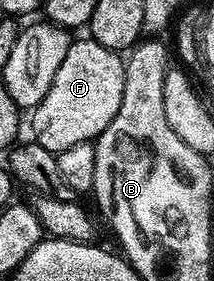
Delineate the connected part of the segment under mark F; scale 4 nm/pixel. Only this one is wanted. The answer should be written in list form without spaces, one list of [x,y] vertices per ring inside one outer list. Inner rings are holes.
[[[93,39],[85,40],[71,40],[68,55],[64,55],[64,63],[60,63],[52,87],[48,87],[48,95],[44,95],[41,103],[32,110],[33,140],[53,153],[68,151],[68,147],[76,147],[76,143],[94,141],[104,127],[116,119],[116,111],[120,111],[126,74],[123,58]]]

